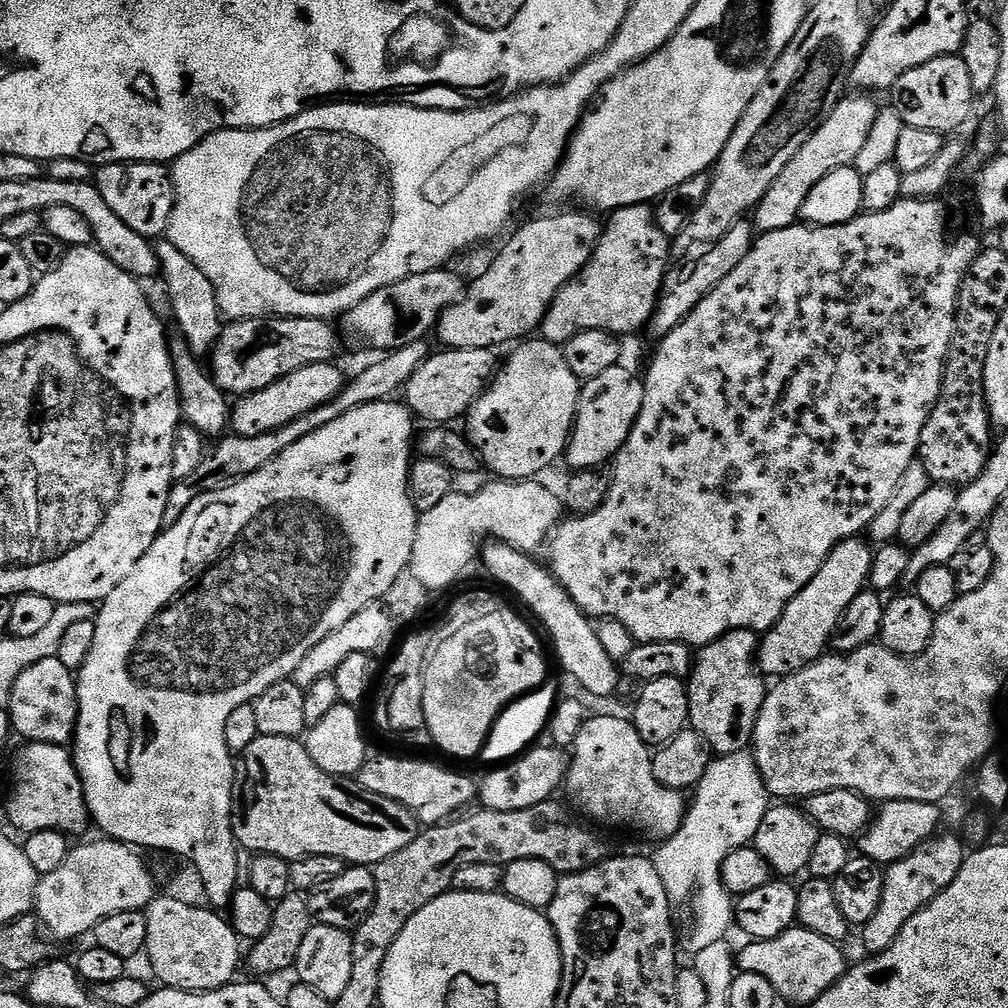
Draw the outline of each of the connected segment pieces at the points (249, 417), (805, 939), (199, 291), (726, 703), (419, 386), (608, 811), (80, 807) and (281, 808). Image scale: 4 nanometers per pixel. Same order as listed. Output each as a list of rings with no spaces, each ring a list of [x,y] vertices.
[[[335,363],[302,366],[302,370],[294,370],[294,374],[286,374],[286,378],[278,378],[266,390],[258,390],[249,396],[239,397],[231,405],[232,419],[230,428],[237,436],[254,438],[258,434],[277,432],[282,426],[310,414],[318,406],[330,402],[344,389],[346,376],[336,369]]]
[[[799,926],[787,928],[778,938],[754,940],[745,943],[745,948],[738,952],[738,968],[740,972],[762,974],[770,986],[774,986],[777,997],[788,1004],[804,1004],[810,1006],[826,990],[837,984],[846,971],[844,952],[839,943],[830,938],[822,938],[822,934],[814,934],[814,930],[806,930]]]
[[[160,238],[154,244],[158,258],[162,265],[162,277],[168,287],[168,296],[172,299],[172,312],[176,315],[176,322],[180,326],[179,333],[190,346],[190,350],[197,358],[204,358],[211,353],[216,339],[220,337],[222,327],[222,313],[218,306],[218,298],[210,278],[174,246],[167,238]]]
[[[739,628],[719,636],[714,642],[703,645],[695,653],[692,675],[688,677],[686,683],[691,731],[698,733],[716,756],[745,751],[752,743],[754,726],[758,722],[758,714],[762,710],[766,695],[766,684],[764,688],[766,680],[758,667],[757,633]]]
[[[450,348],[440,350],[440,353],[429,355],[428,360],[414,372],[410,382],[404,387],[402,396],[412,415],[432,426],[448,426],[459,418],[467,417],[472,404],[484,393],[484,389],[492,383],[493,376],[498,371],[497,353],[491,348]]]
[[[596,716],[585,719],[572,748],[564,788],[568,790],[573,804],[584,815],[604,824],[642,830],[655,842],[670,840],[680,831],[686,815],[685,793],[658,782],[654,776],[651,749],[638,734],[636,725],[627,717]]]
[[[25,743],[14,760],[14,782],[8,804],[13,826],[32,835],[42,830],[63,832],[67,836],[82,833],[90,826],[84,784],[77,774],[71,751],[61,744]]]
[[[259,735],[254,742],[250,742],[248,749],[242,753],[242,760],[244,760],[244,768],[242,764],[244,824],[237,823],[234,831],[236,834],[236,843],[245,853],[248,851],[248,854],[277,856],[289,862],[301,860],[303,856],[329,856],[330,858],[344,860],[350,866],[375,866],[381,864],[386,858],[390,858],[390,854],[398,854],[398,850],[406,850],[406,846],[410,846],[410,842],[414,842],[414,838],[419,836],[422,831],[420,821],[417,820],[413,812],[406,810],[406,806],[402,806],[390,798],[382,798],[382,794],[370,794],[370,790],[366,790],[355,779],[326,774],[326,770],[322,770],[316,765],[314,758],[310,758],[307,747],[299,739],[274,738],[273,736]]]

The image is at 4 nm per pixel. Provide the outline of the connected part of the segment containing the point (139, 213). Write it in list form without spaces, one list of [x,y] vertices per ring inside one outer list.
[[[105,164],[95,173],[96,189],[106,198],[110,210],[130,226],[130,230],[149,238],[160,238],[168,231],[168,223],[176,205],[176,187],[172,181],[172,173],[164,164]]]

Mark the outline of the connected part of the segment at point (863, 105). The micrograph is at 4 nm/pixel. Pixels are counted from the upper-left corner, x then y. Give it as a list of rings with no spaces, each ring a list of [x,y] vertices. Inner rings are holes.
[[[856,94],[860,96],[845,95],[843,100],[838,102],[834,114],[826,118],[824,125],[790,158],[786,170],[778,174],[774,186],[766,190],[760,205],[754,209],[754,228],[757,233],[763,234],[789,228],[800,220],[802,202],[806,202],[806,196],[826,174],[830,174],[839,168],[847,168],[855,165],[858,153],[862,146],[866,146],[866,140],[870,138],[872,127],[878,115],[878,104],[875,104],[873,97],[868,94]]]

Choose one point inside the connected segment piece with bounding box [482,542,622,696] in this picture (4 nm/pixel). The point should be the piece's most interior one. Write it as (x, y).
(571, 634)

